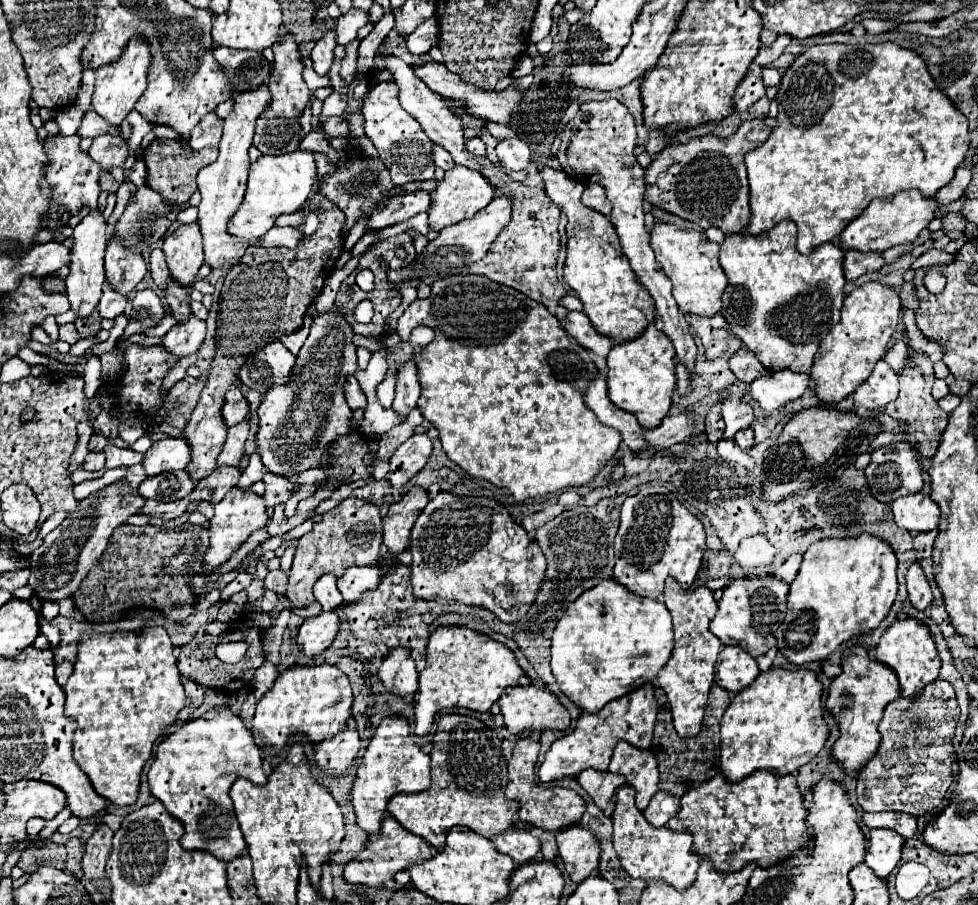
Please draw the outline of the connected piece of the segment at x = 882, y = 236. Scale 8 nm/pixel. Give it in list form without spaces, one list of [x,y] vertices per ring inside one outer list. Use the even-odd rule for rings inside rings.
[[[906,190],[898,192],[896,196],[888,200],[872,200],[872,204],[856,218],[848,228],[840,234],[840,246],[842,248],[852,248],[852,250],[878,250],[884,252],[896,244],[906,244],[918,238],[918,234],[928,228],[928,224],[936,218],[936,212],[942,206],[936,204],[934,198],[924,198],[922,192],[916,190]]]

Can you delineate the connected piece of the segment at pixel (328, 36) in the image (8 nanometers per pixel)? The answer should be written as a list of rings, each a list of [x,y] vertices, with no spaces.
[[[336,28],[328,30],[328,32],[316,42],[310,58],[312,58],[312,62],[314,62],[314,70],[316,70],[320,76],[324,76],[324,74],[330,70],[332,60],[334,60],[334,48],[336,48],[336,44],[338,44],[338,42],[336,42]]]

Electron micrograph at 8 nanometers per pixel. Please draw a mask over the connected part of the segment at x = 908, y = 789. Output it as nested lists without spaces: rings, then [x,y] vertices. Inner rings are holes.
[[[934,680],[920,692],[920,696],[904,698],[898,696],[892,700],[884,716],[880,720],[880,734],[882,742],[874,754],[874,758],[868,760],[868,764],[858,772],[858,806],[866,812],[884,812],[884,810],[896,810],[896,812],[908,812],[912,816],[922,816],[932,812],[940,806],[940,802],[946,796],[948,786],[952,784],[952,738],[958,724],[960,708],[956,704],[956,694],[950,682],[946,680]]]

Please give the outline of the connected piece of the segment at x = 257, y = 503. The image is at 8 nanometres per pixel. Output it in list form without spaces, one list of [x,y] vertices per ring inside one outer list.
[[[234,486],[224,496],[224,500],[214,506],[214,510],[216,512],[210,520],[210,548],[204,556],[204,572],[212,572],[216,566],[224,564],[232,556],[232,552],[250,536],[250,532],[268,524],[268,514],[266,514],[262,496],[258,496],[250,490],[242,490],[238,486]]]

